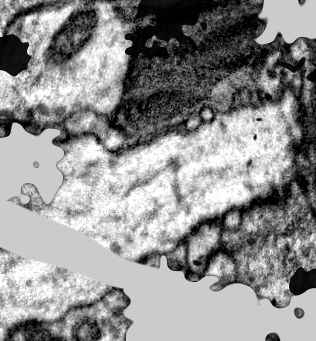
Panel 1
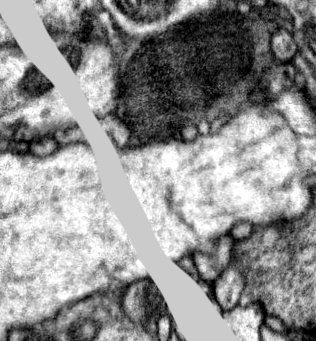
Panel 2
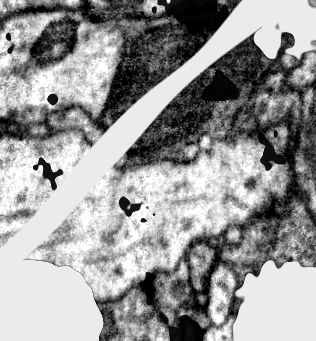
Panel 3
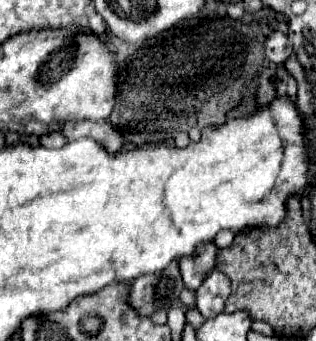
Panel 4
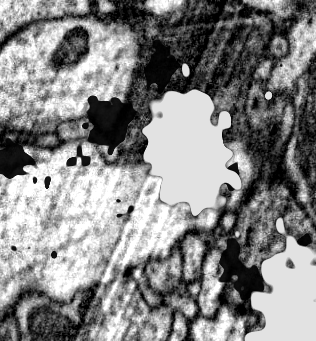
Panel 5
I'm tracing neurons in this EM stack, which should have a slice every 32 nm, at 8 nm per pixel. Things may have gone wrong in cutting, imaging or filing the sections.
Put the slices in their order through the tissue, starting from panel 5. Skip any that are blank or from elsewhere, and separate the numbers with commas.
5, 3, 1, 4, 2

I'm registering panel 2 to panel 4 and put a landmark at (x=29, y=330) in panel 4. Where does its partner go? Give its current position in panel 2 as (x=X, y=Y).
(x=15, y=338)

